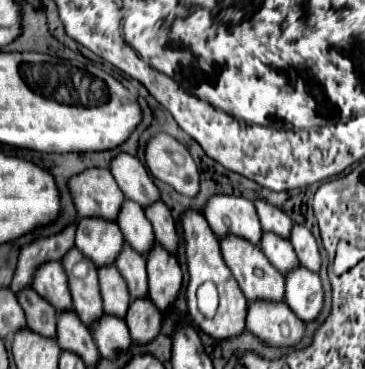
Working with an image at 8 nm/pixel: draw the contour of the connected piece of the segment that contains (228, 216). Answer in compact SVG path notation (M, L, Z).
M214 194L204 206L204 216L218 236L236 234L250 240L252 244L258 244L260 240L262 228L258 222L258 214L254 204L246 198Z

